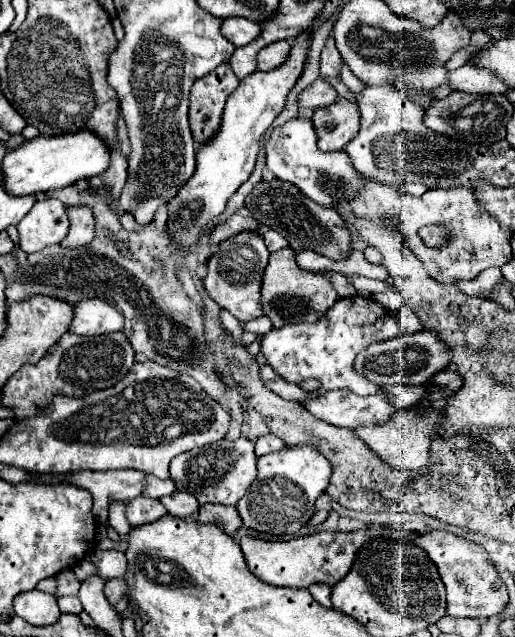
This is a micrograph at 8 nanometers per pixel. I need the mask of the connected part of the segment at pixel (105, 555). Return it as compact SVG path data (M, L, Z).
M96 548L94 552L90 552L86 556L86 560L94 562L98 566L100 578L108 580L108 578L124 578L126 576L126 568L128 568L128 560L124 552L116 552L116 550L100 550Z

